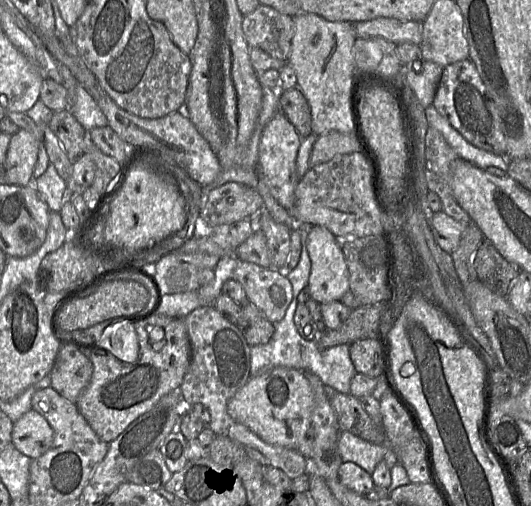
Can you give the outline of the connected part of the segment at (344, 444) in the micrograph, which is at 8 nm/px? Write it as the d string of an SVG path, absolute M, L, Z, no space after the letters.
M341 431L338 448L343 463L355 463L371 475L390 446L388 444L376 445L348 431Z

